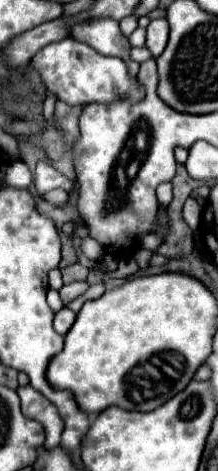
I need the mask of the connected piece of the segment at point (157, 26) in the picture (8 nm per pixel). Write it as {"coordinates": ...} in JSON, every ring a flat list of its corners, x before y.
{"coordinates":[[165,18,151,20,147,26,147,48,155,58,165,50,167,40,169,40,169,22]]}

